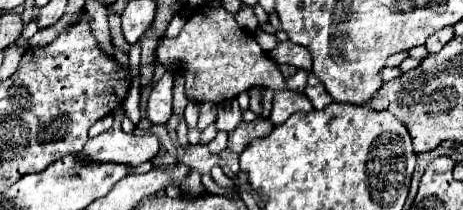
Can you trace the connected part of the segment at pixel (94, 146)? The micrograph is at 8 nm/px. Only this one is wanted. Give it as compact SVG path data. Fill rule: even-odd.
M122 107L113 112L112 117L114 120L112 128L96 138L90 138L84 144L84 148L76 154L78 160L92 162L92 164L112 162L112 164L136 166L136 164L152 160L158 154L160 144L156 136L124 134L121 123L125 113Z

